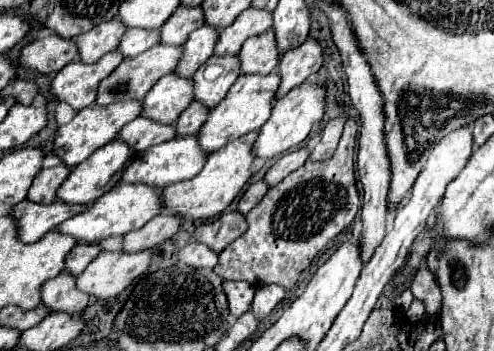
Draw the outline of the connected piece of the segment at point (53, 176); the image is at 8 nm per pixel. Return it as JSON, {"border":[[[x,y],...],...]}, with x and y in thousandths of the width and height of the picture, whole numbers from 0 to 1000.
{"border":[[[130,467],[81,484],[81,496],[69,507],[69,524],[65,524],[61,547],[57,547],[57,570],[77,575],[77,581],[109,575],[113,570],[113,541],[138,507],[142,490],[146,490],[146,479],[138,479]]]}

